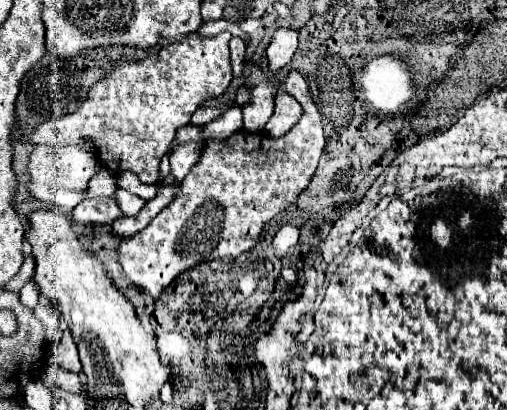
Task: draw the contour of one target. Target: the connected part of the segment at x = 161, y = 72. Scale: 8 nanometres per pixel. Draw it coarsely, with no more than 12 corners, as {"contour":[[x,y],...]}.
{"contour":[[230,33],[124,61],[32,143],[92,137],[102,165],[160,181],[198,105],[232,81]]}

